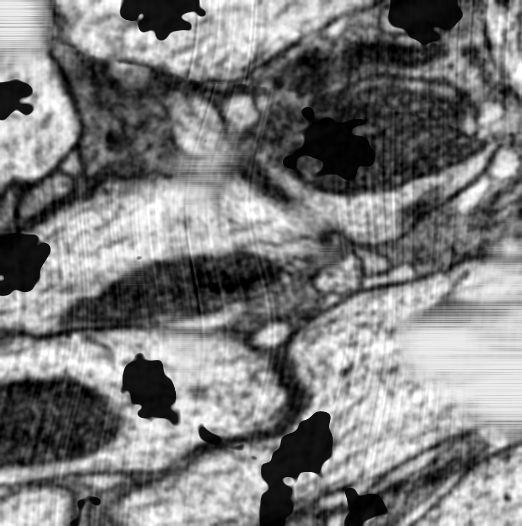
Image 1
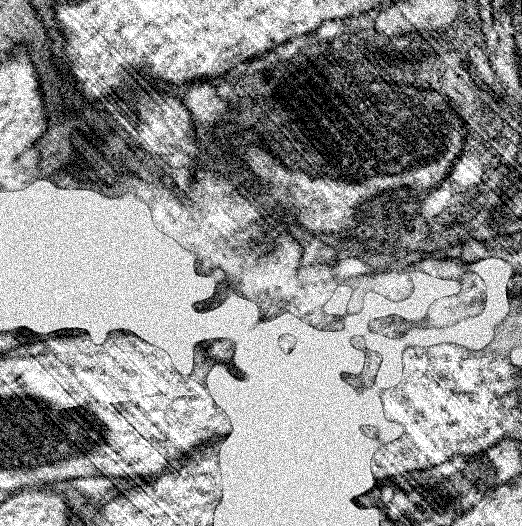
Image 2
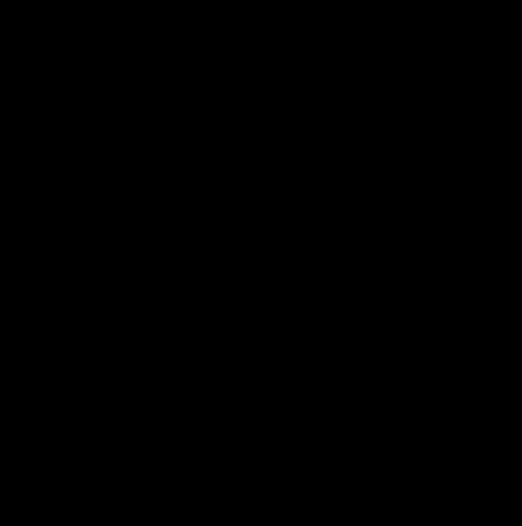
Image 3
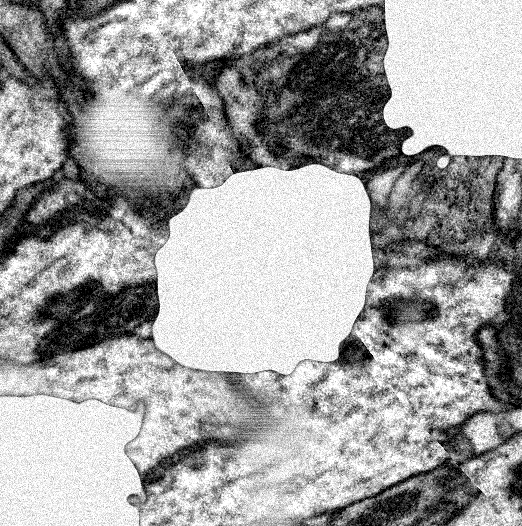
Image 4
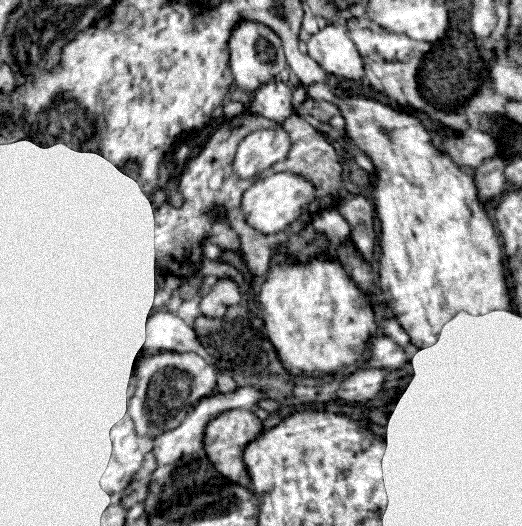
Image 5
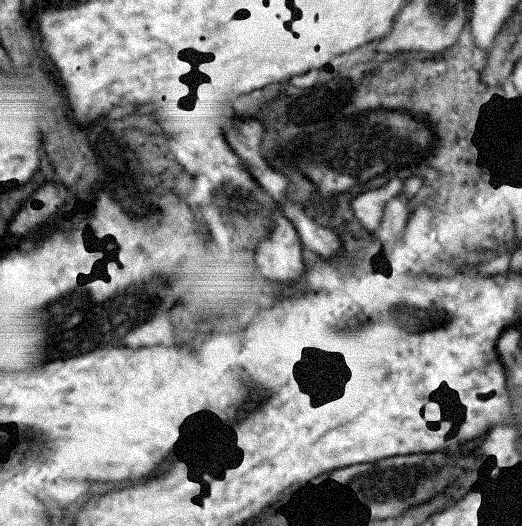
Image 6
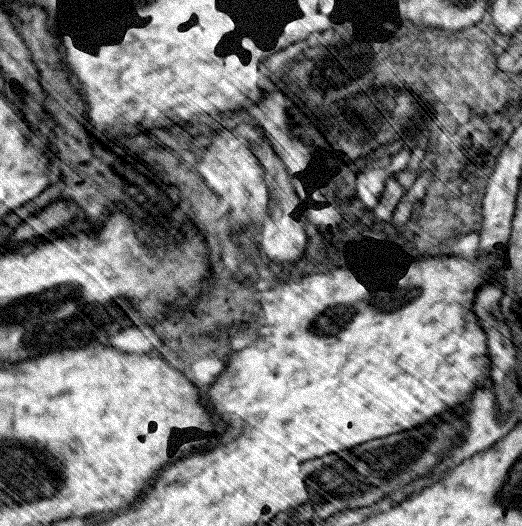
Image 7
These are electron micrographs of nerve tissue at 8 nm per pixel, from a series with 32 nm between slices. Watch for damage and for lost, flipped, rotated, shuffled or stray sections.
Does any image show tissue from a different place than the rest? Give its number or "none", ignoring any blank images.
5

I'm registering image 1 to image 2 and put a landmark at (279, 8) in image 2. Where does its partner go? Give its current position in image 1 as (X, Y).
(289, 12)

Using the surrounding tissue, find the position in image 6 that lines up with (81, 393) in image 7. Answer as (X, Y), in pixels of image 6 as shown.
(78, 391)

